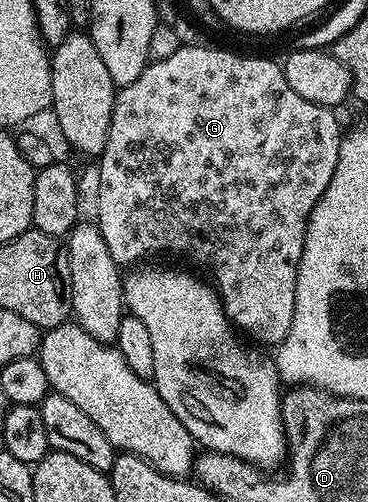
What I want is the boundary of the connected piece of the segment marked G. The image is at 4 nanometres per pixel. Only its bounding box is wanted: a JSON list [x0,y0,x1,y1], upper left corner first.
[94,43,342,346]

